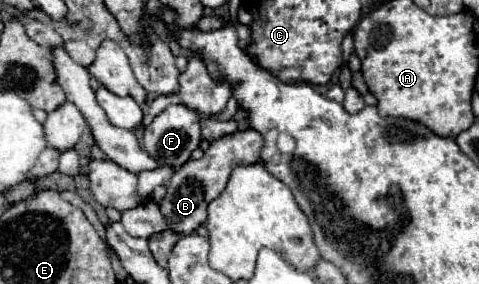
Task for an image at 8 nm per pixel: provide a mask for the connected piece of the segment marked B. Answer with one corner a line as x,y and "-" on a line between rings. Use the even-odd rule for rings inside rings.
238,130
236,134
232,134
232,138
220,138
220,140
212,142
200,160
188,160
170,178
168,192
166,192
164,200
158,202
168,226
166,226
166,230
150,236
150,250
160,266
165,268
168,266
168,258
172,254
172,248
176,246
176,242
182,236
196,234
198,226
206,222
206,206
214,198
218,198
220,192
226,188
234,166
242,166
242,164
248,166
248,164
258,162
260,148
262,148
262,136
256,130

